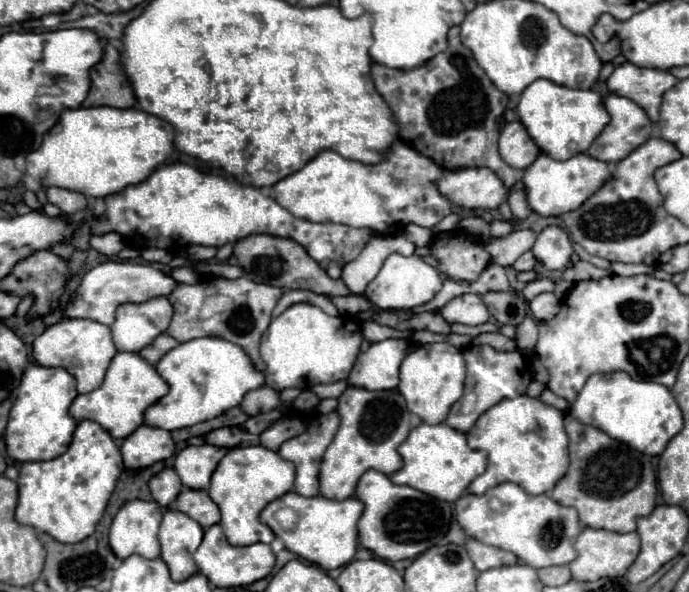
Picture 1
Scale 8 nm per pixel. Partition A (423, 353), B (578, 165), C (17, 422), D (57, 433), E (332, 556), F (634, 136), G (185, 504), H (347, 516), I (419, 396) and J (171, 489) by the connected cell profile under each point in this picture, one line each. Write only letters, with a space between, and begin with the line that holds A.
A I
B
C D
E H
F
G
J

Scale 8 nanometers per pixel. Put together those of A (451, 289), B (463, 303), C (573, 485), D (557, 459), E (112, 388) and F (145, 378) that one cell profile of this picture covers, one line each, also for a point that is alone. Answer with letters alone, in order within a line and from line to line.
A
B
C
D
E F

